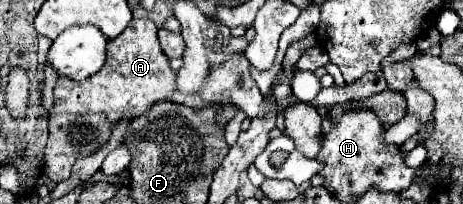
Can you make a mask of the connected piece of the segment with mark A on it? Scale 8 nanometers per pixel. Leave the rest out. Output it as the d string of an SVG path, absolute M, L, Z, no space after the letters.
M132 19L120 37L108 41L106 56L104 69L86 81L76 83L66 77L56 81L54 113L48 119L50 135L44 151L44 173L54 183L70 177L78 157L88 157L106 145L116 121L142 117L156 101L170 99L176 91L176 71L160 49L158 27L152 19Z

